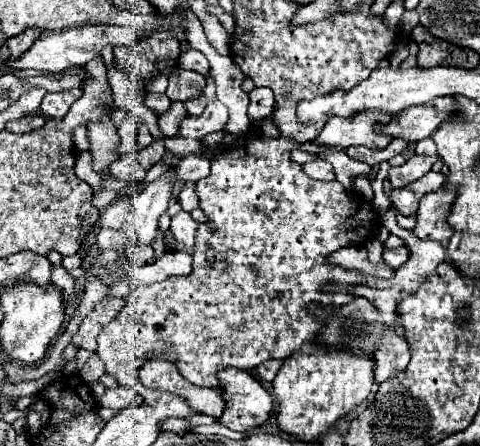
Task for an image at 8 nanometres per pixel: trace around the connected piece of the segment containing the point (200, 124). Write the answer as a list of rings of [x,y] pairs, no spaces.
[[[215,98],[207,102],[205,112],[199,118],[185,118],[179,126],[179,134],[193,134],[195,138],[203,138],[205,134],[223,130],[227,120],[229,120],[227,106]]]

